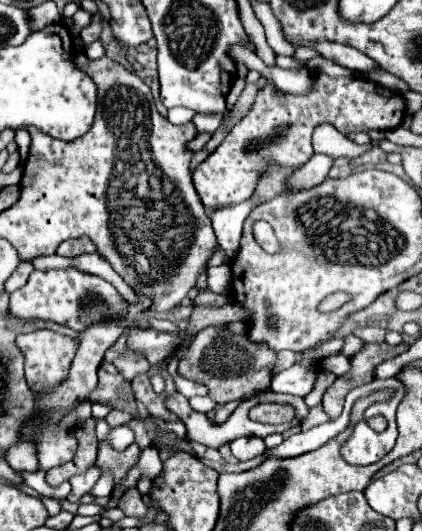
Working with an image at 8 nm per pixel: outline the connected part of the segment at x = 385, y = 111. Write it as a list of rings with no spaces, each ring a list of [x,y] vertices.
[[[316,74],[312,88],[306,94],[288,94],[276,90],[272,84],[266,84],[264,90],[258,92],[248,116],[236,124],[218,150],[194,170],[194,188],[208,212],[244,202],[254,194],[258,180],[264,176],[270,164],[296,168],[312,158],[310,138],[316,126],[328,122],[342,134],[370,130],[386,132],[400,126],[404,108],[402,94],[362,78],[330,78],[326,74]]]

